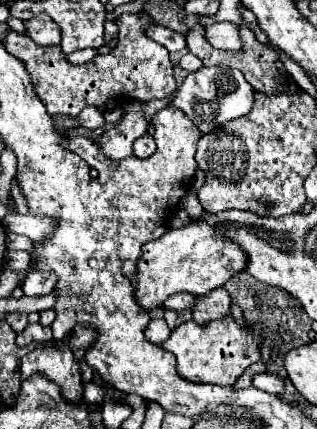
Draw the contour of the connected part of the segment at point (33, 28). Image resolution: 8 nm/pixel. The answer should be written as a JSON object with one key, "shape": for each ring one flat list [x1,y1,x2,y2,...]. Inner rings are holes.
{"shape":[[46,16,44,18,32,18,26,24,26,30,28,30,28,36,40,44,40,46,54,46,60,42,60,30,58,30,58,24]]}

